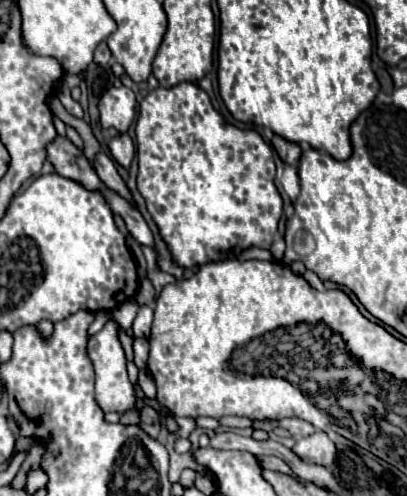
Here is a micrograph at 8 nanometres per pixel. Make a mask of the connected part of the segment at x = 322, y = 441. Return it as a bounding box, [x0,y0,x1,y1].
[292,432,334,466]

